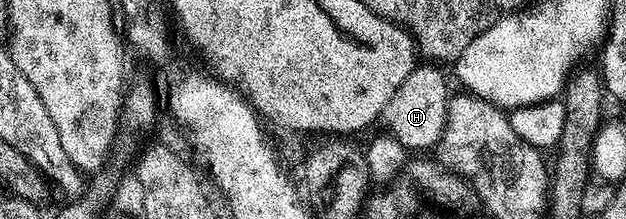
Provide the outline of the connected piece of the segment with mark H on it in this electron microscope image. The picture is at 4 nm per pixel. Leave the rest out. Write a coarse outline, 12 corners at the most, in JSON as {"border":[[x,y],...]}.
{"border":[[418,66],[384,108],[406,150],[432,148],[448,121],[448,80]]}

